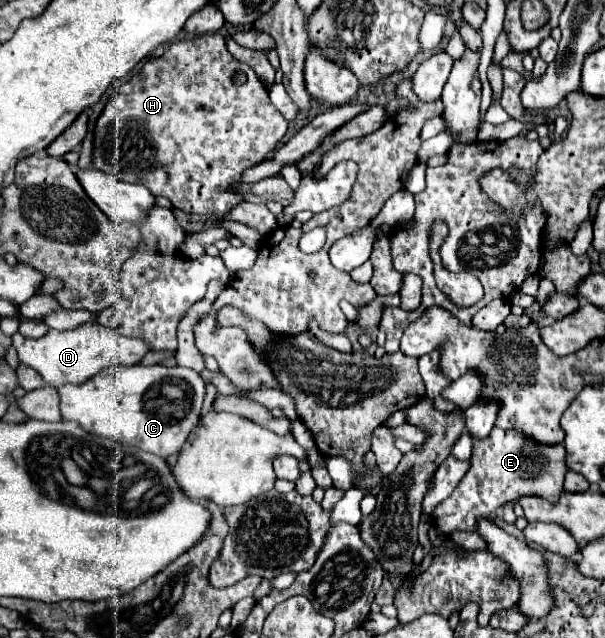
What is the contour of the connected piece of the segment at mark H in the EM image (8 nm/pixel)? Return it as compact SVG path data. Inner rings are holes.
M220 32L182 38L170 44L162 56L148 60L142 70L112 96L96 124L94 166L122 182L142 184L154 196L166 196L174 208L220 218L242 200L228 192L232 184L240 182L242 170L262 162L276 148L287 129L288 122L270 102L264 82L248 64L232 58ZM234 70L242 70L248 82L242 86L234 84Z

